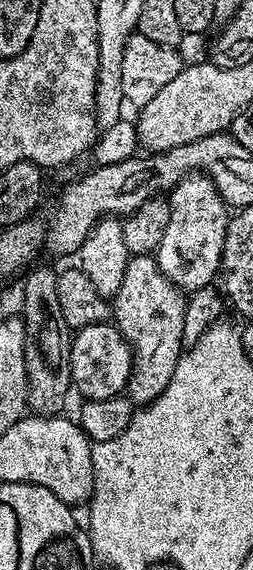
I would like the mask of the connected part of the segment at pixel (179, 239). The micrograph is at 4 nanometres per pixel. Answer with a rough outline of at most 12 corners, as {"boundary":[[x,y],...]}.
{"boundary":[[191,175],[169,190],[158,270],[193,294],[219,276],[228,206]]}

